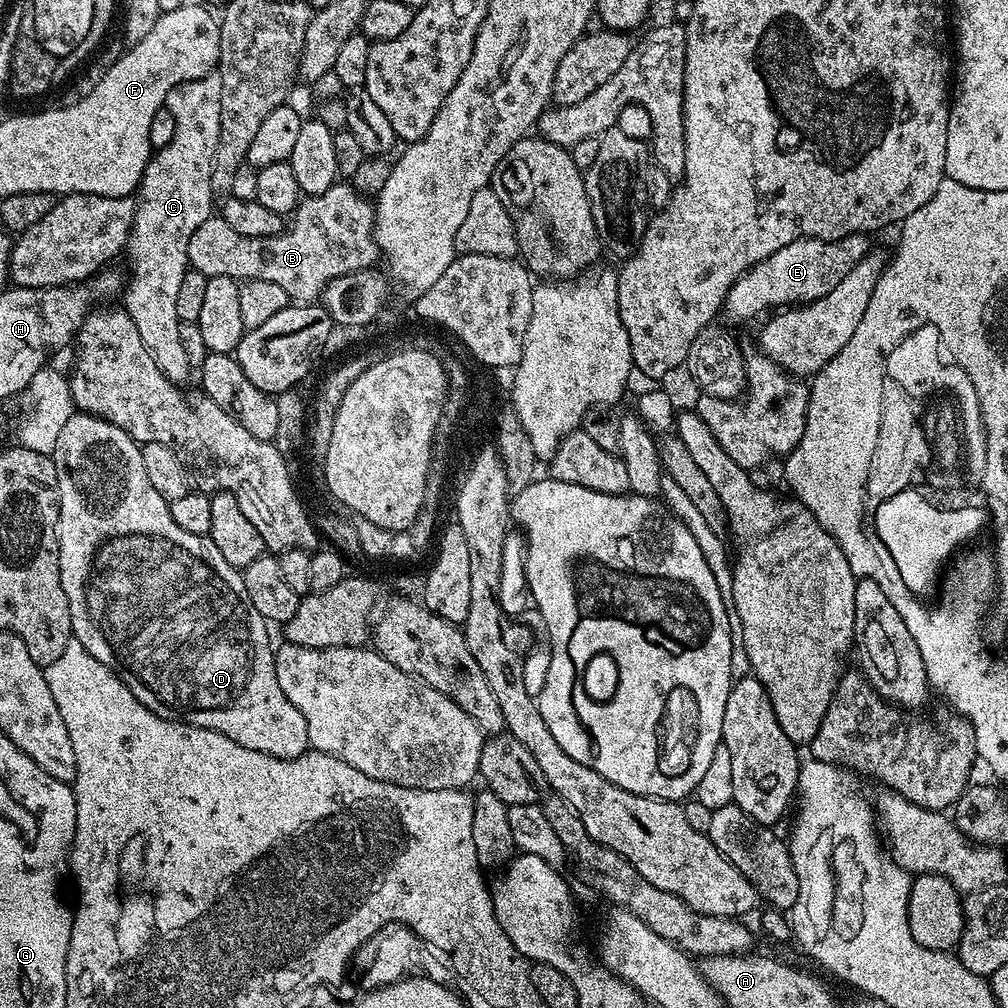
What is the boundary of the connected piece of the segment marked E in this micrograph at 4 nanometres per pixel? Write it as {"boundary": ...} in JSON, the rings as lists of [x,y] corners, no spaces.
{"boundary":[[[857,234],[845,236],[842,240],[795,240],[790,246],[782,246],[782,250],[770,254],[770,258],[737,275],[724,300],[723,315],[732,320],[752,320],[759,312],[767,313],[822,299],[838,286],[838,282],[842,282],[844,275],[863,256],[868,255],[870,245],[864,240],[867,239]]]}

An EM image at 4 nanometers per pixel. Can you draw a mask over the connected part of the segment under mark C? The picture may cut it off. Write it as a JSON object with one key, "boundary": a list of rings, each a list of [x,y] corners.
{"boundary":[[[218,74],[211,76],[203,76],[197,80],[191,80],[185,84],[172,88],[168,95],[167,108],[170,114],[174,114],[174,138],[170,138],[170,146],[159,149],[148,161],[143,176],[140,177],[140,187],[138,189],[138,199],[136,200],[136,213],[134,214],[134,222],[132,223],[132,232],[128,236],[128,247],[126,249],[126,257],[128,256],[129,272],[126,272],[126,291],[123,293],[122,304],[123,311],[130,314],[130,318],[134,318],[134,326],[138,326],[138,334],[142,338],[142,342],[146,346],[146,350],[150,350],[150,354],[154,358],[154,362],[160,370],[162,370],[166,378],[170,378],[173,384],[183,385],[183,380],[190,373],[190,365],[186,358],[186,353],[182,346],[182,338],[178,335],[181,322],[177,313],[177,295],[181,289],[182,278],[184,272],[190,268],[188,263],[188,247],[190,246],[190,234],[194,234],[194,230],[198,230],[198,226],[202,226],[202,222],[206,222],[206,218],[213,215],[212,200],[214,201],[214,193],[212,190],[212,167],[214,166],[214,150],[218,150],[218,130],[220,129],[220,115],[222,114],[222,78]]]}

